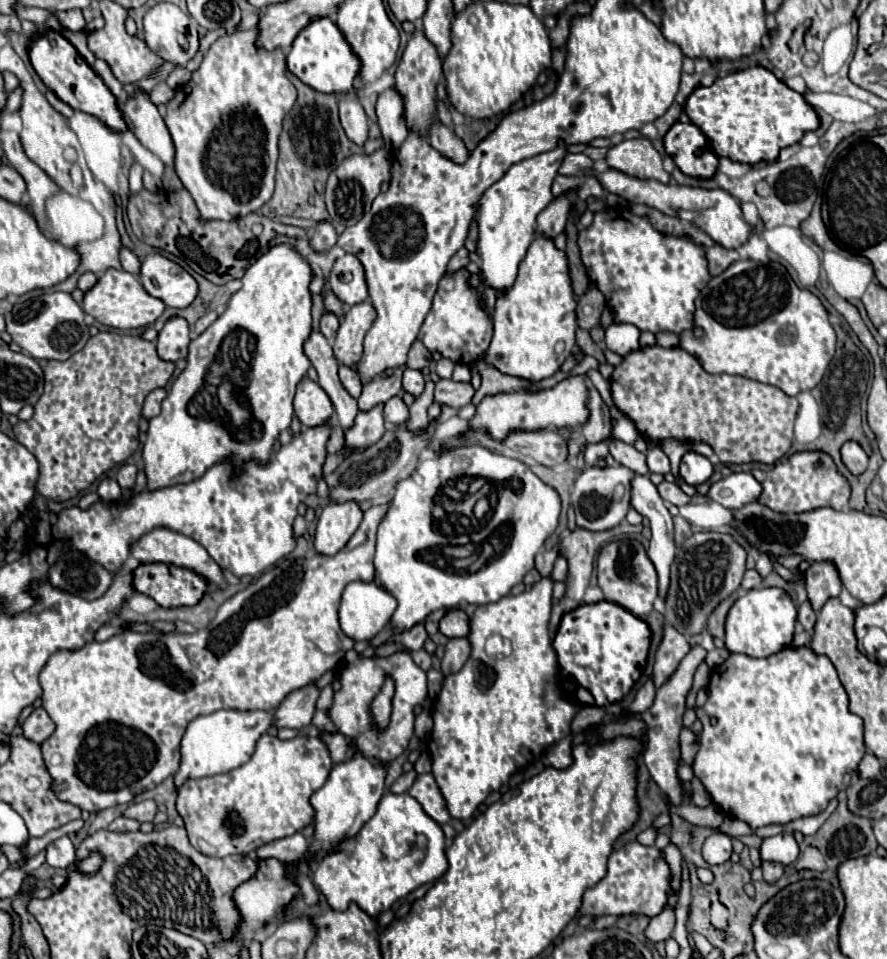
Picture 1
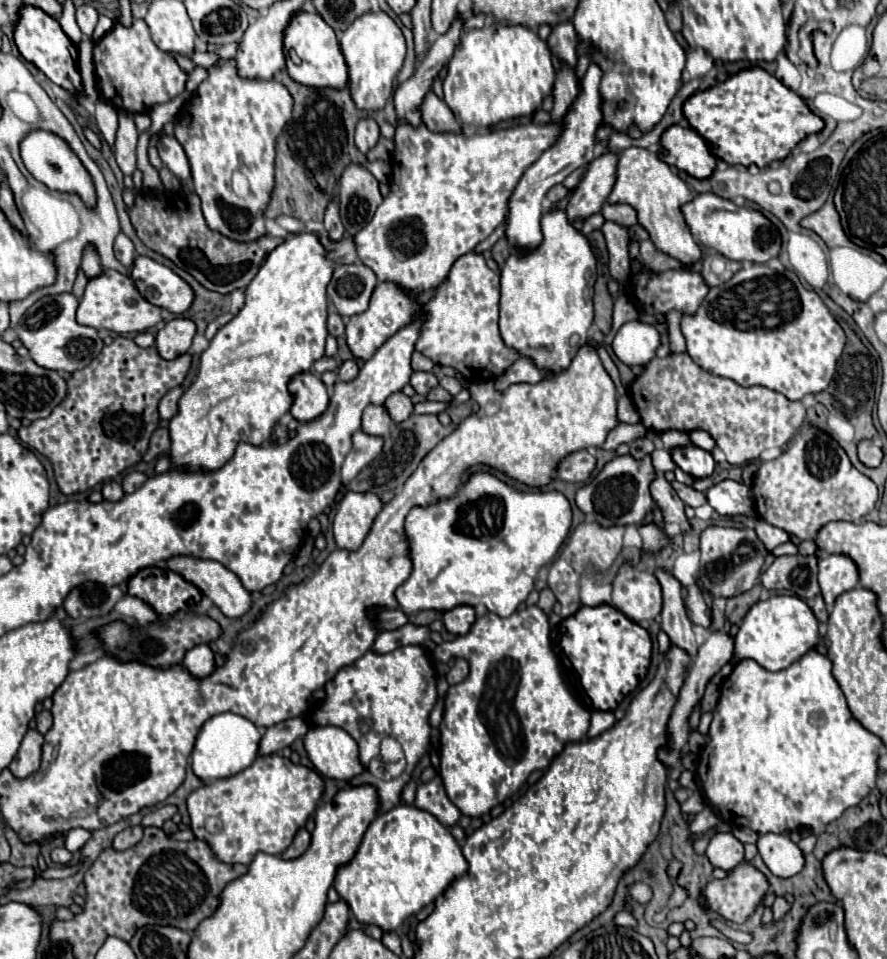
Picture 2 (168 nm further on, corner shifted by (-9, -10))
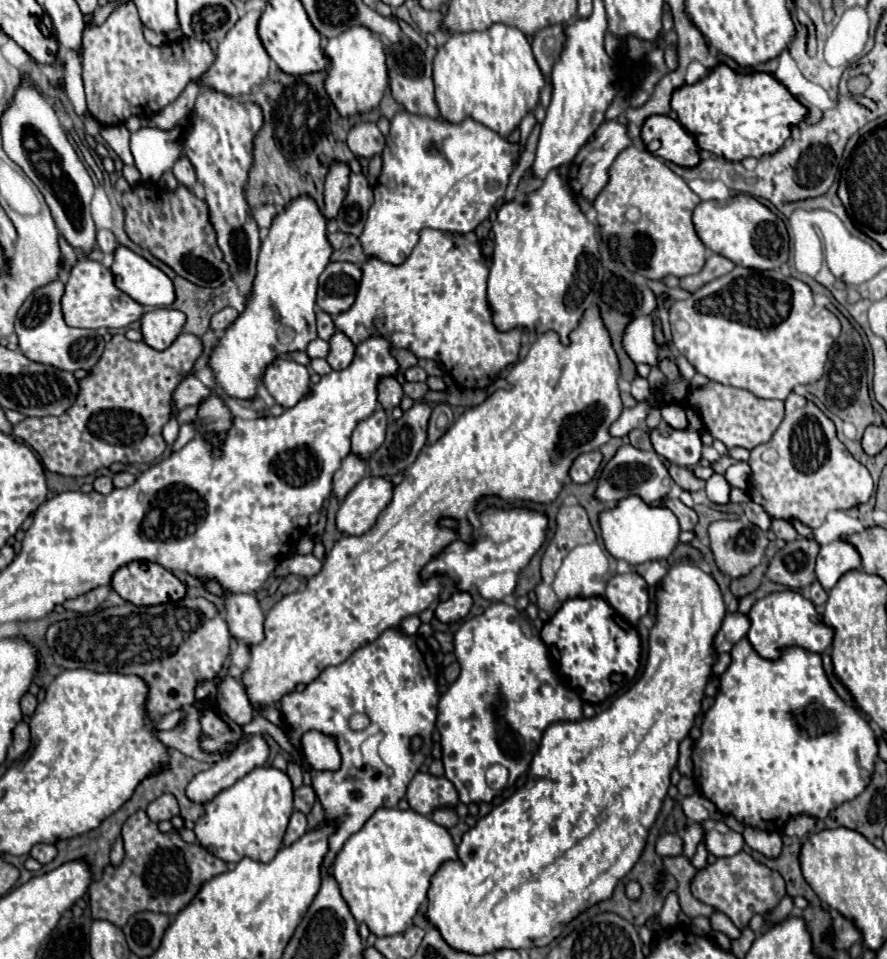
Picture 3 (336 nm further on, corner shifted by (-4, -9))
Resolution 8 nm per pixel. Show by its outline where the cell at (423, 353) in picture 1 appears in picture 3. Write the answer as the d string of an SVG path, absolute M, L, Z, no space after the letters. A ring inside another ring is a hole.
M392 349L392 353L394 353L394 357L396 357L396 361L398 361L398 365L400 365L402 371L406 371L408 367L418 365L416 355L412 351L408 351L408 349Z

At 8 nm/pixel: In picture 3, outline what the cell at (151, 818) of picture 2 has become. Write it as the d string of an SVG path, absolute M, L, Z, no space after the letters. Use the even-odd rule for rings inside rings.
M164 793L162 797L158 797L156 801L152 801L152 803L148 805L146 813L148 813L148 817L150 817L152 821L156 821L156 823L158 823L158 821L164 821L164 819L172 819L174 815L178 815L178 801L176 801L174 795Z

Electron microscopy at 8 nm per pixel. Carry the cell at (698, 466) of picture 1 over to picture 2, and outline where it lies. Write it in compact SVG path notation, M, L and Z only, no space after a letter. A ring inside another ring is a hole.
M693 444L673 448L671 458L683 472L687 472L695 478L707 478L715 470L715 460L713 460L711 452L697 448Z

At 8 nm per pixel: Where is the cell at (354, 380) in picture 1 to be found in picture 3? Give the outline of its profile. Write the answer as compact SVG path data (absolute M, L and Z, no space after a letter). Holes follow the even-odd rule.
M336 331L334 337L330 339L330 353L328 353L326 361L330 363L330 367L334 371L346 369L352 363L352 359L354 359L354 349L356 347L352 345L352 341L344 333Z

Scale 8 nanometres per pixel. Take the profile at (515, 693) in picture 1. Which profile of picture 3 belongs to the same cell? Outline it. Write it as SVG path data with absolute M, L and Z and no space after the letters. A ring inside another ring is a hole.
M492 603L484 613L464 621L454 633L454 655L462 671L438 701L436 719L442 745L444 777L456 785L458 797L464 805L490 803L494 799L494 791L486 785L486 769L494 763L500 763L510 771L514 783L514 779L528 771L546 727L558 721L580 721L584 717L582 701L576 697L576 693L572 693L572 689L560 683L550 665L548 647L540 639L538 629L526 617L526 613L518 611L514 605Z

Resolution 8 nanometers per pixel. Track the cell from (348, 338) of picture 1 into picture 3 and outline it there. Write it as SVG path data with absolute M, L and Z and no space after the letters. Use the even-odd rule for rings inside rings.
M424 229L412 255L402 265L382 263L380 259L368 259L362 265L362 283L354 305L336 317L336 329L342 331L354 345L360 345L372 333L390 337L392 345L410 349L418 359L432 359L440 363L446 373L464 389L488 387L500 371L514 363L520 353L520 331L512 329L500 333L494 329L492 313L486 301L488 267L480 251L480 243L474 233L454 237L450 233Z

